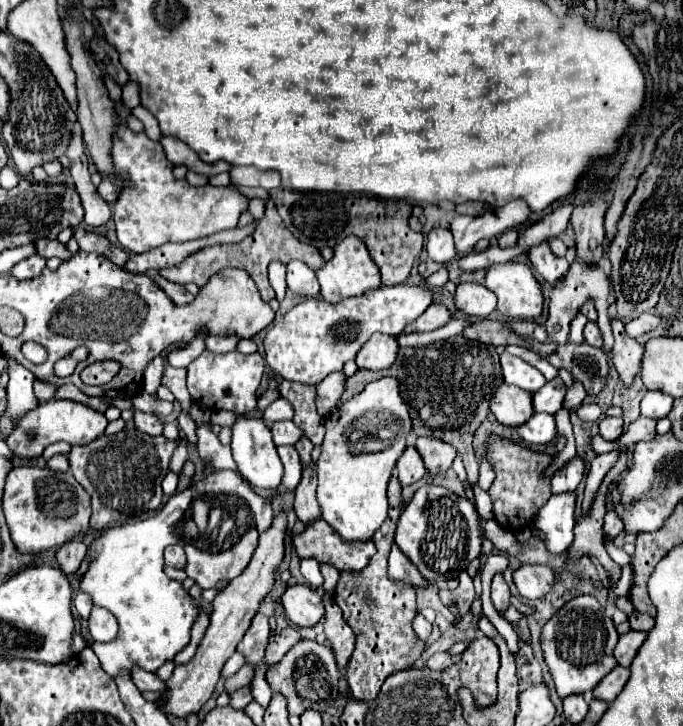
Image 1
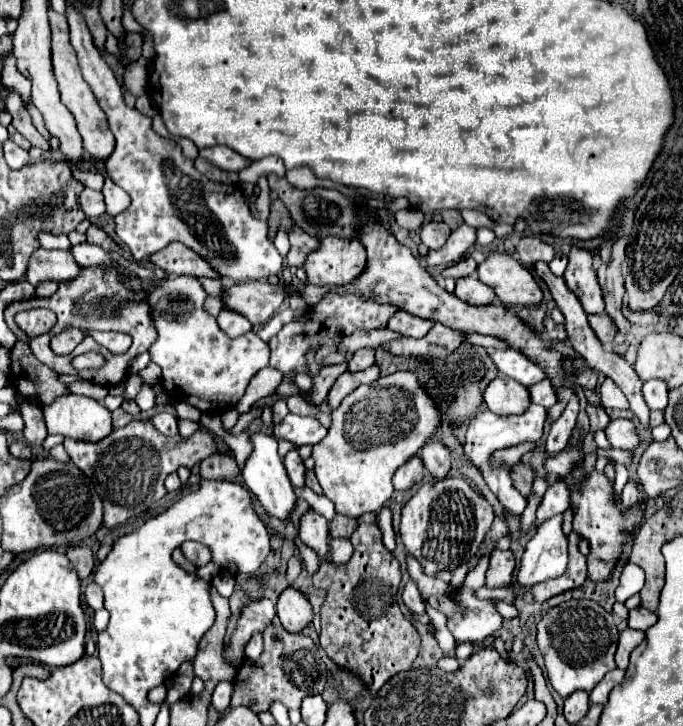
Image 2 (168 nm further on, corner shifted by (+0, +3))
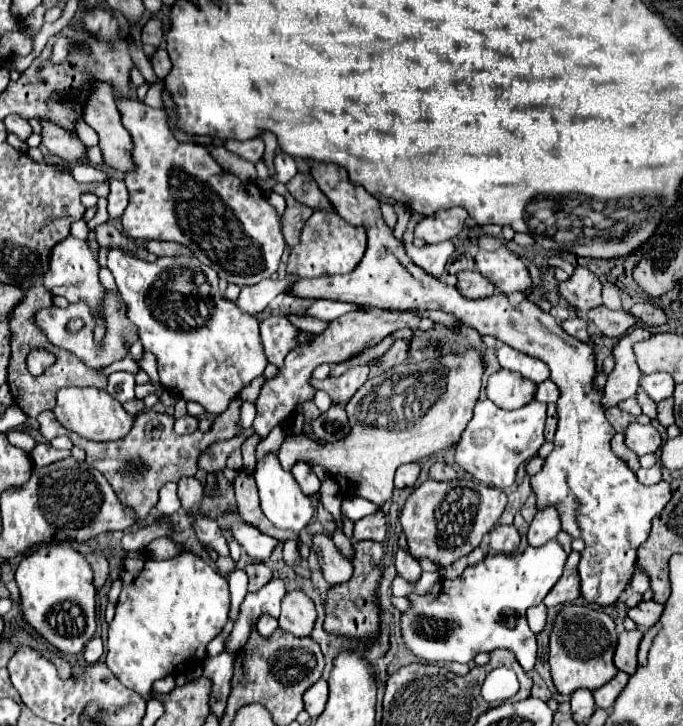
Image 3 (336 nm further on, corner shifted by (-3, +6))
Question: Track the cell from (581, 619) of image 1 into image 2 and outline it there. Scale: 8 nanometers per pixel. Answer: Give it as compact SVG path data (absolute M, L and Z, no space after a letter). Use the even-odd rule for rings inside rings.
M570 600L554 606L538 622L538 648L544 656L548 680L562 696L576 690L590 692L606 672L614 670L614 652L618 644L618 628L614 616L594 600Z

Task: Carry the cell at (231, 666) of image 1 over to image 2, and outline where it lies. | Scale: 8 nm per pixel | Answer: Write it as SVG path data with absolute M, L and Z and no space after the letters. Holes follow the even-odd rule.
M256 634L246 646L244 646L244 658L248 660L256 660L262 652L262 634Z

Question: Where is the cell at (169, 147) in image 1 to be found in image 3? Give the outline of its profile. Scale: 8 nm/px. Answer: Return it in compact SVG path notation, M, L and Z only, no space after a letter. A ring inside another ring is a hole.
M253 137L253 139L247 139L247 141L235 141L235 139L231 139L231 141L225 143L225 147L229 151L233 151L235 155L239 155L239 157L251 161L251 163L257 163L263 157L263 147L265 145L263 145L261 137Z

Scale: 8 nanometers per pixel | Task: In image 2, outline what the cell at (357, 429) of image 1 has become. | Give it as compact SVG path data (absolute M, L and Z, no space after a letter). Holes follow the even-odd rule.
M394 372L390 376L374 380L372 384L356 388L332 412L332 424L328 428L328 434L324 436L324 440L320 440L320 444L314 446L314 472L318 476L324 496L334 502L336 512L344 516L358 518L366 512L380 510L394 492L394 472L410 456L414 456L418 448L422 448L422 444L432 436L438 424L440 414L436 412L432 400L428 400L428 394L416 384L416 376L412 376L412 372Z

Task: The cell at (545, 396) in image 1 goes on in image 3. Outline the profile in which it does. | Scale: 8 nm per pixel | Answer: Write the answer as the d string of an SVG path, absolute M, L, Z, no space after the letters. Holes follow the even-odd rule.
M551 379L539 383L539 385L537 385L535 399L539 399L541 403L555 403L555 401L559 399L559 389L557 389L557 385L555 385Z

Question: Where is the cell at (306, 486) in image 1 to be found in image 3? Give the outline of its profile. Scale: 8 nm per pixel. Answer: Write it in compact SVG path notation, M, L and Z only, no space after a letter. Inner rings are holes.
M315 535L313 537L313 551L319 555L319 565L321 565L323 577L331 587L341 585L343 581L351 579L351 573L353 573L351 559L345 559L337 551L335 543L329 537Z

